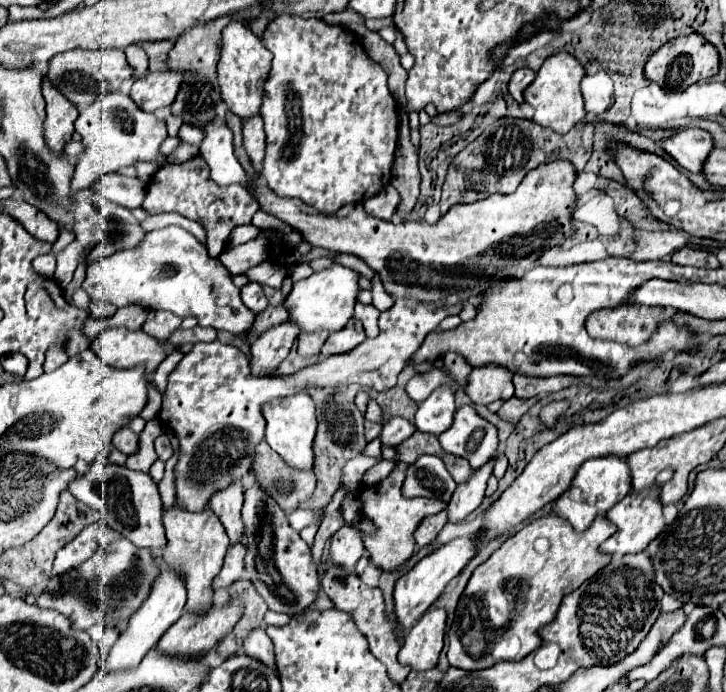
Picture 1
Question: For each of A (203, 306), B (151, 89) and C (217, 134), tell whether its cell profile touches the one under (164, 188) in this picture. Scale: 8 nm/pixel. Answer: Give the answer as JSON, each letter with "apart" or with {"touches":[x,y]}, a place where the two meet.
{"A":{"touches":[208,254]},"B":"apart","C":{"touches":[213,179]}}

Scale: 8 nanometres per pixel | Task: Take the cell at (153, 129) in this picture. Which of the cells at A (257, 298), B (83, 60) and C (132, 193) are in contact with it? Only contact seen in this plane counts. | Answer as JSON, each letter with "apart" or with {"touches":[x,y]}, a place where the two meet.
{"A":"apart","B":{"touches":[96,97]},"C":{"touches":[101,176]}}

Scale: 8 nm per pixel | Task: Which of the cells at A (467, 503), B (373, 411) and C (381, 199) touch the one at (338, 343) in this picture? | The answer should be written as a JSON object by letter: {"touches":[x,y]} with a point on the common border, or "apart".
{"A":"apart","B":"apart","C":"apart"}

